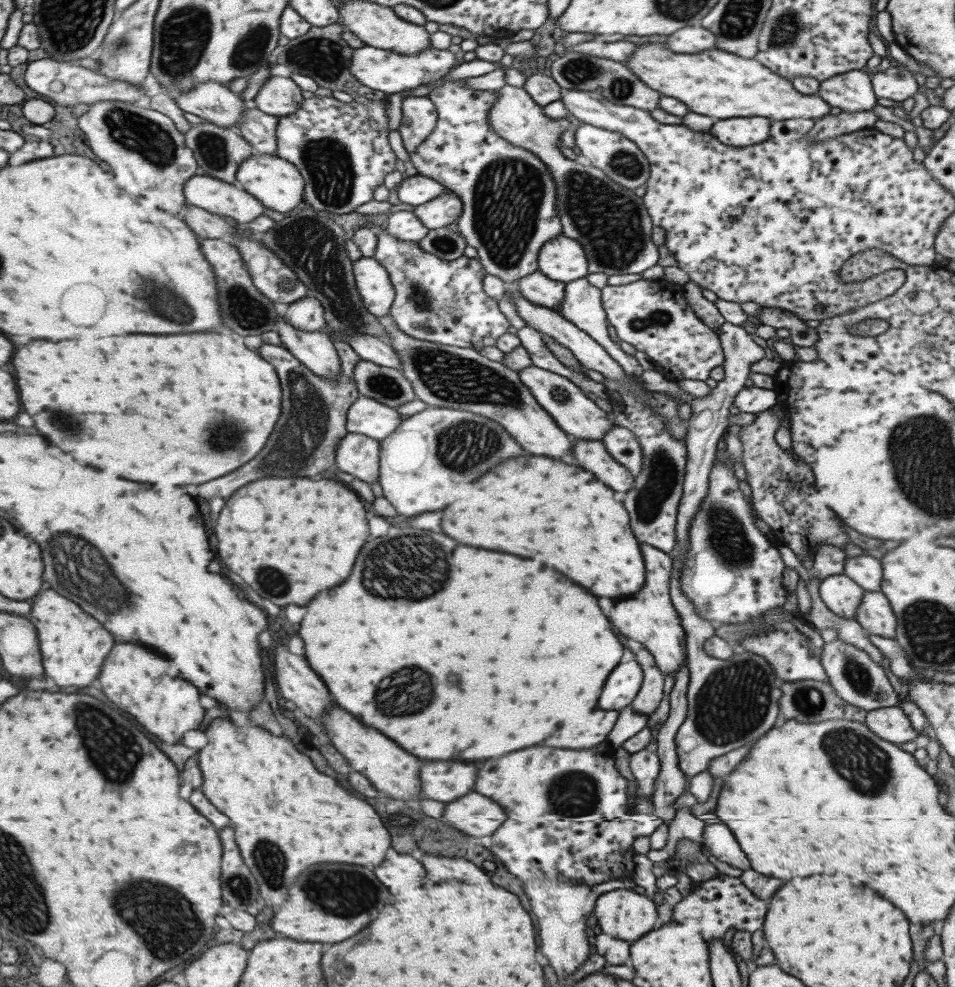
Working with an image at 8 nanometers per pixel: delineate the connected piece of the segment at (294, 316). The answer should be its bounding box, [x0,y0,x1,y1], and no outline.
[283,297,324,332]

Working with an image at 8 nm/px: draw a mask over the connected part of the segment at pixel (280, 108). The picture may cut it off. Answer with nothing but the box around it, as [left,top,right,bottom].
[255,75,302,116]

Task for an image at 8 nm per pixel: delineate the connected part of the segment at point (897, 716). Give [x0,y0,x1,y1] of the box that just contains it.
[864,706,917,745]

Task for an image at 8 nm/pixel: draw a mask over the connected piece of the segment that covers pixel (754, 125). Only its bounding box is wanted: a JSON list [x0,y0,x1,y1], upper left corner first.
[707,116,769,148]

